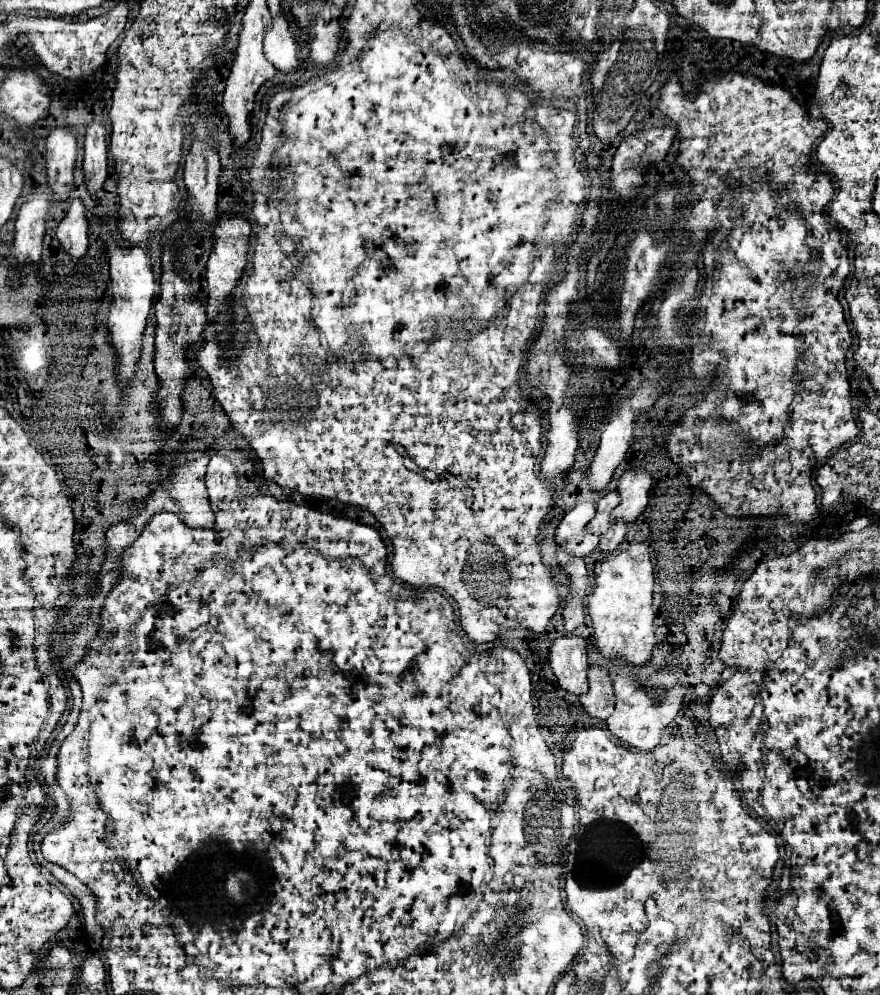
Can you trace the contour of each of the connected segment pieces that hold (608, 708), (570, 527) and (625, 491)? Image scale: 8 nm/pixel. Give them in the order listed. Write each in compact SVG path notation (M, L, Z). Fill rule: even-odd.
M601 665L589 667L589 691L579 695L579 701L591 717L597 717L601 721L605 721L613 713L615 693L607 667Z
M579 501L571 511L565 513L563 521L559 523L559 527L555 531L555 541L559 545L567 545L571 549L569 553L573 553L573 555L587 555L589 553L587 549L592 549L592 546L587 546L587 543L594 542L594 544L599 544L597 535L585 531L585 525L593 519L595 509L597 509L595 503ZM581 538L586 543L581 543L583 542Z
M639 461L639 467L629 469L621 475L619 479L619 493L621 493L621 503L617 509L613 509L613 521L621 519L625 523L633 523L643 509L647 507L649 501L649 491L653 487L653 477L643 471L643 461Z

